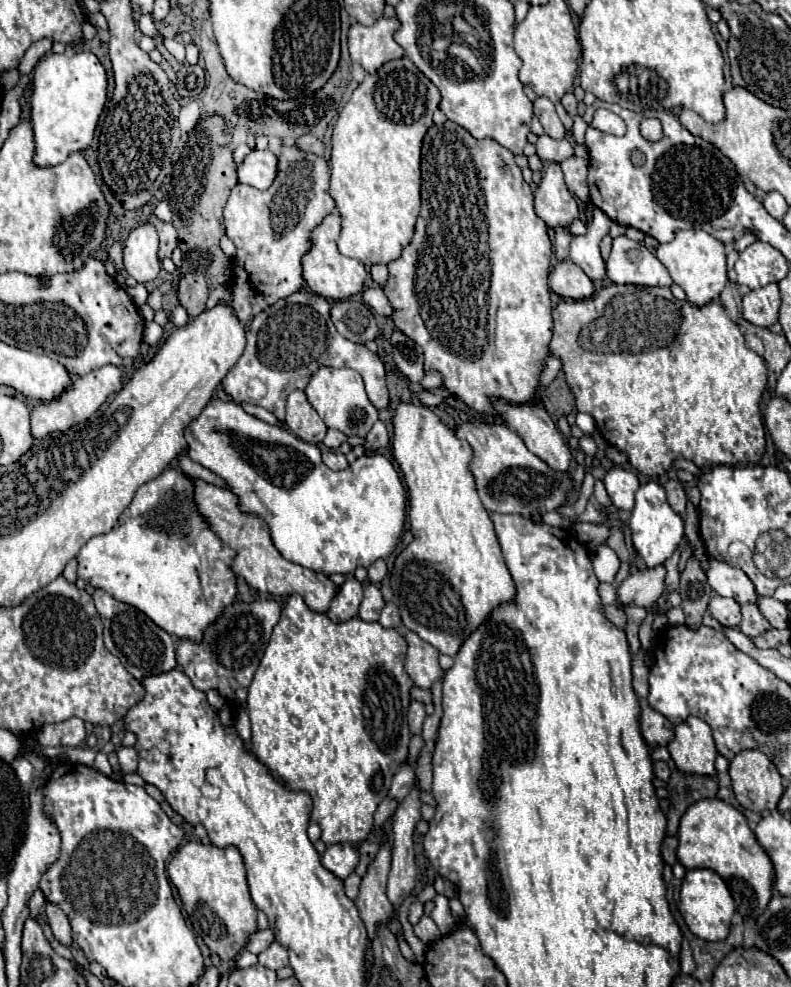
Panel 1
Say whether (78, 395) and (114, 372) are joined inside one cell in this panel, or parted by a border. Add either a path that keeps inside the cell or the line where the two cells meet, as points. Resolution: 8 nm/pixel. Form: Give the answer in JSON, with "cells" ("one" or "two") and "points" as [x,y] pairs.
{"cells":"one","points":[[86,386],[101,389]]}

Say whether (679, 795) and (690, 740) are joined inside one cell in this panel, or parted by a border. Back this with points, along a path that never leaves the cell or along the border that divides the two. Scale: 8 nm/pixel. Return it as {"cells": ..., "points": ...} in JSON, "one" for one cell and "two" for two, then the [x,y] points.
{"cells":"two","points":[[675,769],[679,770],[679,772],[684,772],[685,774],[717,776]]}

